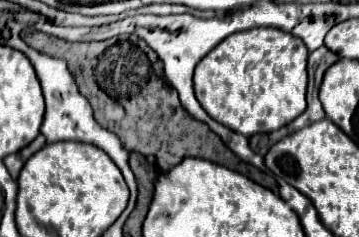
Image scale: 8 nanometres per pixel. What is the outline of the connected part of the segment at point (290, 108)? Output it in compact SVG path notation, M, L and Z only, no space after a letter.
M249 29L229 35L195 67L195 95L219 123L241 135L269 133L285 127L305 111L307 47L281 29Z

